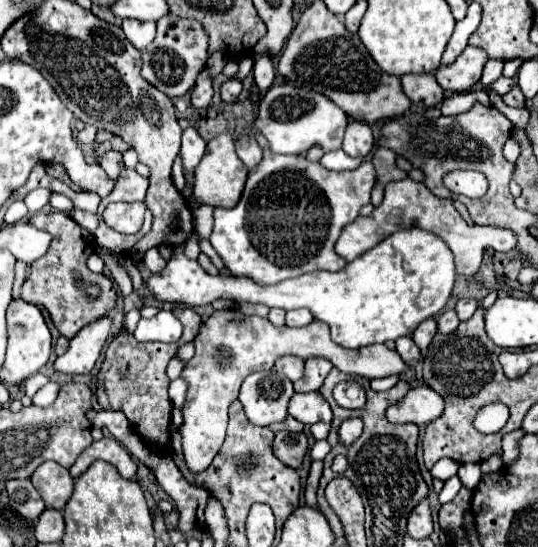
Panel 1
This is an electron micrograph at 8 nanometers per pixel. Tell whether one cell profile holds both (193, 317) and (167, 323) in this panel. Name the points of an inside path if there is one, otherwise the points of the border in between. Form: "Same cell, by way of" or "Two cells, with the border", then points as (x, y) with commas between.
Two cells, with the border (174, 311), (175, 316), (180, 319), (182, 325), (184, 326), (183, 335), (179, 342)

